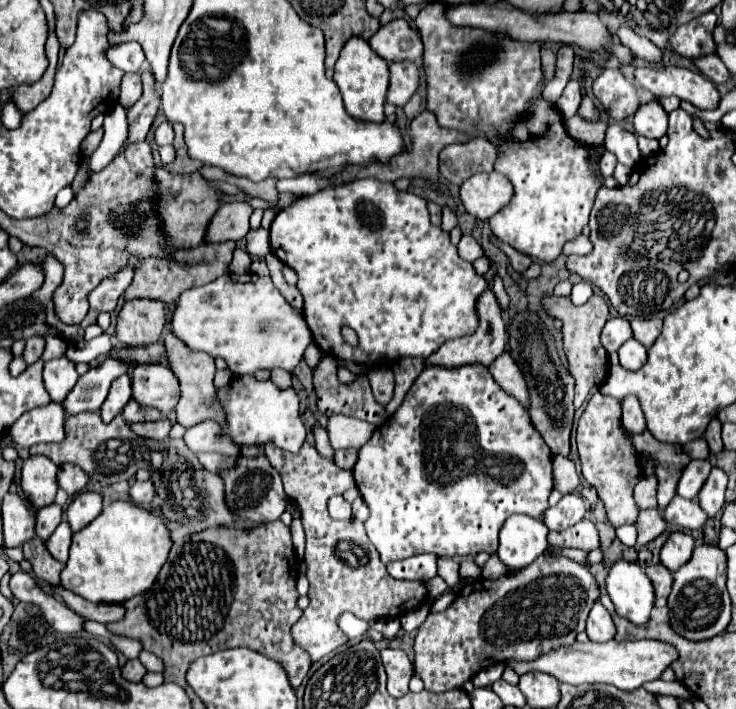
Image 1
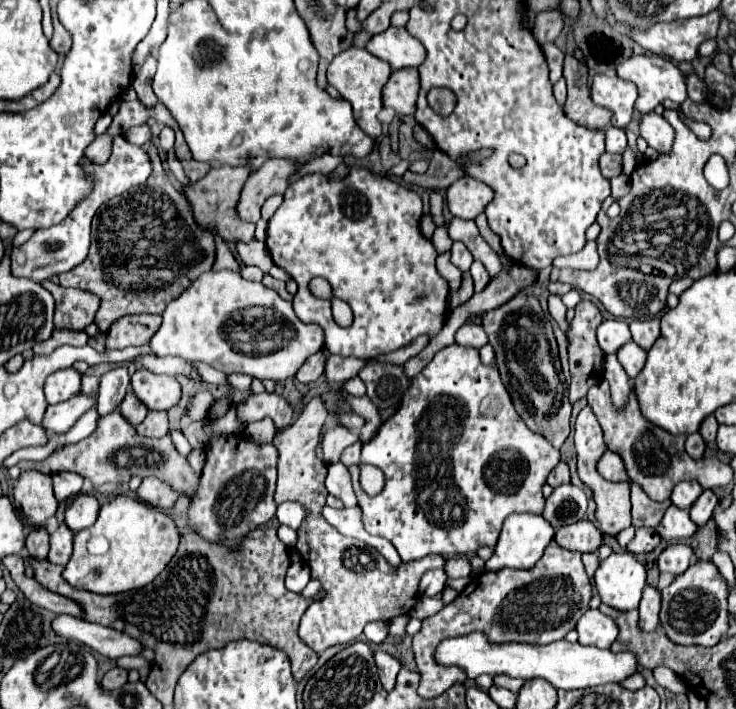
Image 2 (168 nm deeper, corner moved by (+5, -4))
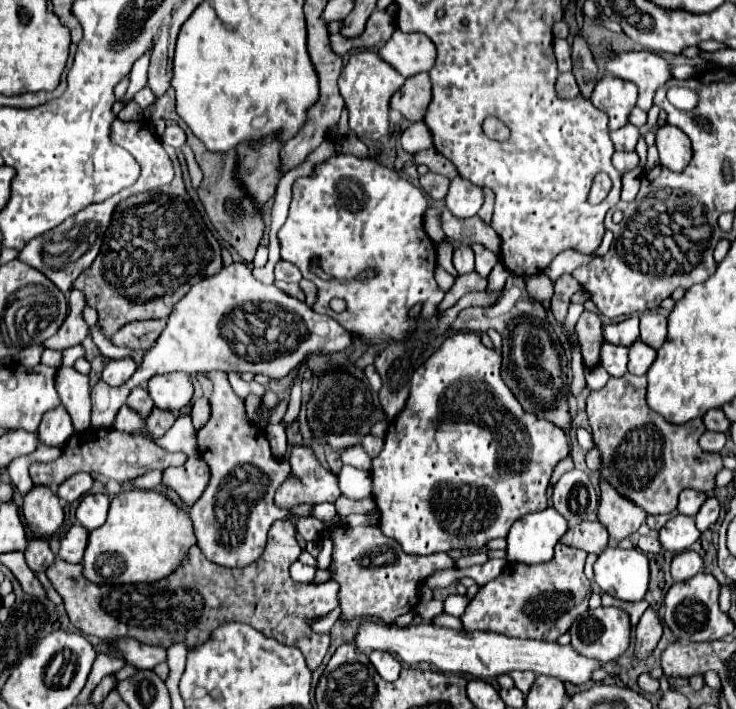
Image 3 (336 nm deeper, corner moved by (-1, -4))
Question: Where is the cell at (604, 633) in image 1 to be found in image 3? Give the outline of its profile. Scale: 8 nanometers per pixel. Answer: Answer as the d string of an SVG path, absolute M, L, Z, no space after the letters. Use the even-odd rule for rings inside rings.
M595 608L595 610L587 610L585 614L581 614L579 618L573 620L571 628L571 648L575 648L575 652L579 652L581 656L587 658L595 658L599 662L611 662L617 660L629 646L629 636L631 636L631 624L629 624L629 614L621 608Z

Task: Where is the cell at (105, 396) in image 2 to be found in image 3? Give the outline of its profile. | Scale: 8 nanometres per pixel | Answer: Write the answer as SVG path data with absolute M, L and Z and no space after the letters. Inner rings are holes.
M119 358L119 360L109 360L103 368L103 380L107 384L123 384L131 378L131 374L135 372L137 364L133 358Z

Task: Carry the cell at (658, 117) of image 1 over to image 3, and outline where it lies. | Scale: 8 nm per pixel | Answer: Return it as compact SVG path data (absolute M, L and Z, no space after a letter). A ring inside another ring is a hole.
M661 126L657 130L657 150L661 166L669 168L671 172L683 172L691 162L691 140L675 126Z

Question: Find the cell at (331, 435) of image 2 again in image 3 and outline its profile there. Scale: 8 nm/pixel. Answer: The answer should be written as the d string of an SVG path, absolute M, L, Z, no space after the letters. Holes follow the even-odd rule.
M361 446L347 448L347 452L341 452L341 460L343 460L343 464L351 464L355 468L371 472L371 456Z

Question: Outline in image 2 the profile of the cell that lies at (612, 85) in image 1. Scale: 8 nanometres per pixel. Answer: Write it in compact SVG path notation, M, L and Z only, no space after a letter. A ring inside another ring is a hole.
M597 74L591 84L591 98L595 104L611 110L613 126L625 128L633 114L633 104L637 100L637 86L617 76L609 78L605 74Z

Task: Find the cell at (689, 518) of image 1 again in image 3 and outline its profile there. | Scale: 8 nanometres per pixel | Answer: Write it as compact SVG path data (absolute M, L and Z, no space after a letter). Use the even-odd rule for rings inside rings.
M677 514L675 518L671 518L659 530L661 546L669 552L675 552L675 554L687 550L699 536L701 536L701 532L695 528L695 518L689 518L683 514Z

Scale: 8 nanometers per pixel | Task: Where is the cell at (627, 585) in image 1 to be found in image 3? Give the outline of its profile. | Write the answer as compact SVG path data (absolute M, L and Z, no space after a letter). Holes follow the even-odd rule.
M607 546L595 566L595 582L599 588L619 600L643 600L649 584L649 562L637 550L621 550Z

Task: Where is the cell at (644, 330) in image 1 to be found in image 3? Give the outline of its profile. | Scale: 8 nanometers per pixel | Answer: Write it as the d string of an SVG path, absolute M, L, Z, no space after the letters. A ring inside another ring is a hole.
M659 312L641 314L641 340L651 348L659 350L667 336L667 318Z

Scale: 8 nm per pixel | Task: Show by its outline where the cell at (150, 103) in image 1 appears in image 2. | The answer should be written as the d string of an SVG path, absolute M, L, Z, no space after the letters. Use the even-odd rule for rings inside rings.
M149 56L145 60L145 64L133 74L133 80L131 80L131 86L135 88L139 100L141 100L141 104L145 108L155 108L155 104L157 104L157 96L155 96L155 92L151 88L155 68L157 68L157 60L155 60L155 56Z

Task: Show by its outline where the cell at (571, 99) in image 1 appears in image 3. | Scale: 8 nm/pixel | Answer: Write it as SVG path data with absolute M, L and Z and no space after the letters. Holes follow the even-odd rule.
M571 72L559 76L559 80L557 80L557 92L559 92L559 96L563 96L565 100L567 100L567 98L575 98L575 96L579 94L579 86L577 86L575 76L573 76Z

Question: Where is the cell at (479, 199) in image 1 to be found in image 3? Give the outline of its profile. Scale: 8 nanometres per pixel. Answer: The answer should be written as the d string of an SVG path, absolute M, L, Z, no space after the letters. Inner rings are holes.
M461 176L451 180L449 192L445 196L447 208L457 218L471 218L479 212L483 204L483 190L479 186L473 186L471 182L463 180Z

